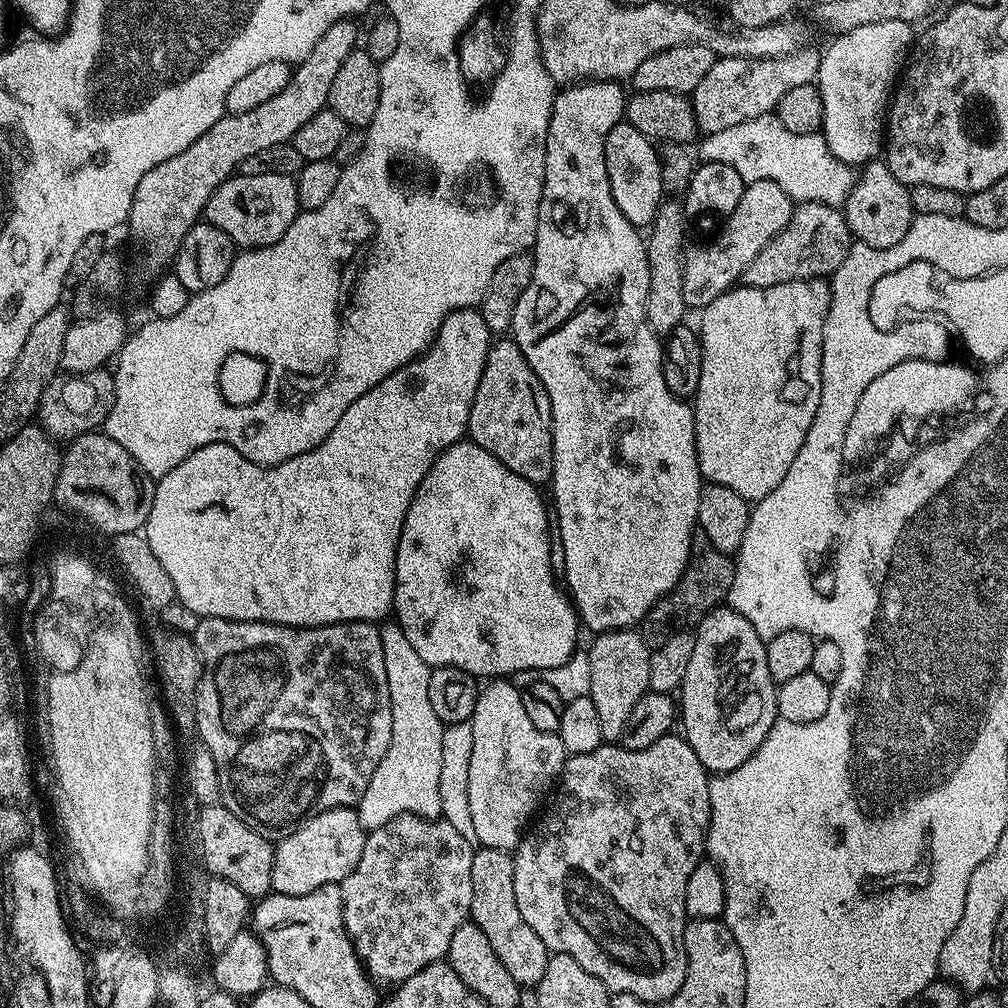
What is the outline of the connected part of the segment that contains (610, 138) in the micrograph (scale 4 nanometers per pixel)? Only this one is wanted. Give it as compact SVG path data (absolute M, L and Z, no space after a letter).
M628 121L614 126L606 136L606 172L610 179L614 202L626 220L637 228L649 227L663 201L664 187L661 182L661 164L657 147Z

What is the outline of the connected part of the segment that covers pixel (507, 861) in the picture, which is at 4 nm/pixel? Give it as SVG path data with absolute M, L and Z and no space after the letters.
M477 847L472 854L470 882L472 883L471 923L486 934L494 954L502 961L502 966L510 970L514 982L522 986L534 986L546 971L549 958L548 947L530 930L526 918L518 911L518 902L514 898L514 862L513 853L502 848Z

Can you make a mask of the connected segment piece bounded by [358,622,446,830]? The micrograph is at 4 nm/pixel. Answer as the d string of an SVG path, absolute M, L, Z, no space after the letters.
M384 622L379 629L382 662L386 662L386 686L390 686L392 733L390 746L382 762L378 762L378 770L374 770L370 786L366 786L366 794L362 794L358 805L360 824L365 830L380 828L404 812L425 818L440 816L438 778L442 775L442 734L446 726L434 714L430 703L432 668L418 658L400 624Z

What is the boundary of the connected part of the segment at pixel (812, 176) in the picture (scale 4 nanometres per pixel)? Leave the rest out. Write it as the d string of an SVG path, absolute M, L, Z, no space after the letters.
M775 113L759 115L725 130L707 133L699 144L696 152L702 162L723 162L734 166L746 184L775 182L797 203L820 201L832 207L841 207L855 184L853 169L834 157L821 133L791 133L782 126Z

